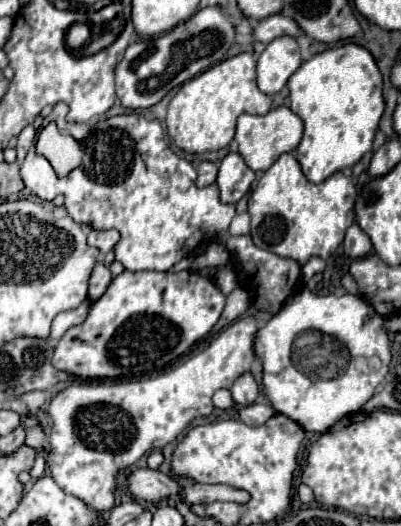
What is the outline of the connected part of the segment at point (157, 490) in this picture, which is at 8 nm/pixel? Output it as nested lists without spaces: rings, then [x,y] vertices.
[[[135,467],[133,471],[119,471],[117,477],[125,481],[131,495],[147,503],[155,503],[179,491],[179,483],[173,477],[157,469],[149,469],[149,467]]]

